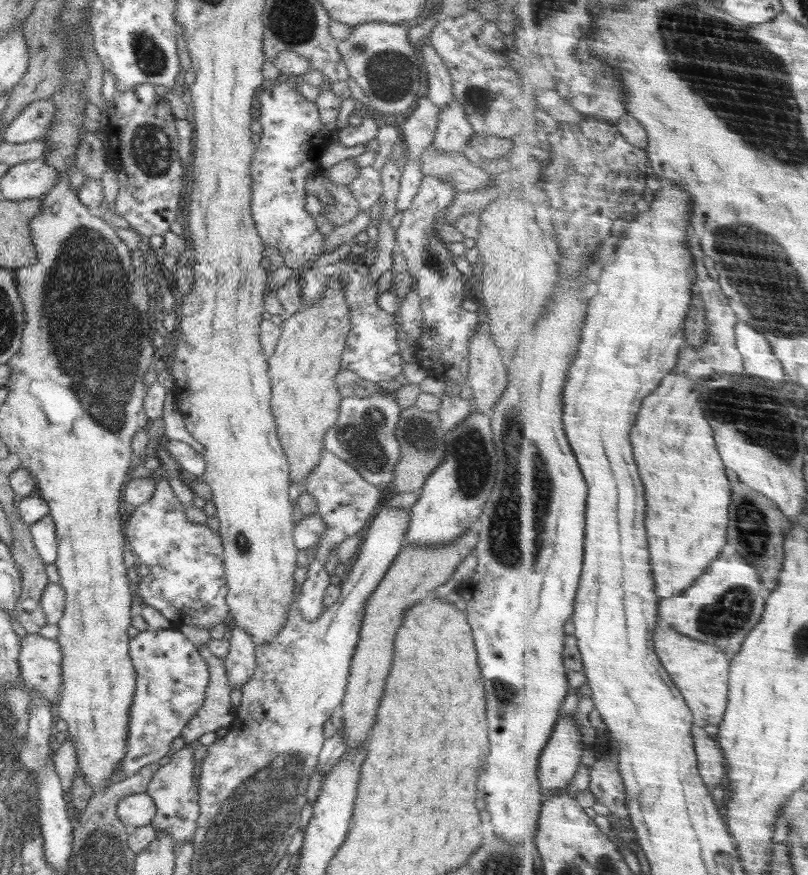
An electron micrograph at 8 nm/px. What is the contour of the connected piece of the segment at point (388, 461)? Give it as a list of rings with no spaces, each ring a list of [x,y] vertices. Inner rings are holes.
[[[392,392],[374,393],[368,398],[341,398],[337,421],[324,433],[323,448],[352,466],[369,484],[378,487],[392,483],[401,453],[395,437],[401,409]]]

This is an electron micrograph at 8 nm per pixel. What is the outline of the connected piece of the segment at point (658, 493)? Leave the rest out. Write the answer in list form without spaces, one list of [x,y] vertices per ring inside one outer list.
[[[673,371],[663,383],[644,401],[638,422],[633,428],[631,439],[635,448],[634,460],[640,470],[640,478],[646,488],[646,534],[652,540],[652,564],[656,568],[654,580],[660,599],[680,596],[678,592],[688,590],[694,582],[706,574],[710,564],[718,560],[728,544],[730,506],[732,506],[732,482],[726,474],[712,423],[707,419],[700,403],[703,384],[679,372]]]

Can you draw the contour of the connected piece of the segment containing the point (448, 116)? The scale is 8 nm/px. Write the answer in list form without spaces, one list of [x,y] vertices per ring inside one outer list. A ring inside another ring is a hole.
[[[452,99],[439,110],[438,125],[432,146],[437,151],[462,153],[474,134],[470,122],[466,120],[464,109],[456,99]]]

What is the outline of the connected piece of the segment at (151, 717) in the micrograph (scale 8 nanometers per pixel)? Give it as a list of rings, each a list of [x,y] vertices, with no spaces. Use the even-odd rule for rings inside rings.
[[[154,629],[140,631],[129,640],[129,655],[136,671],[136,684],[130,707],[128,725],[128,752],[119,764],[119,770],[127,777],[138,772],[148,763],[165,761],[172,753],[172,743],[189,724],[191,716],[202,706],[205,690],[209,683],[209,668],[197,646],[189,641],[182,631],[174,629]]]

